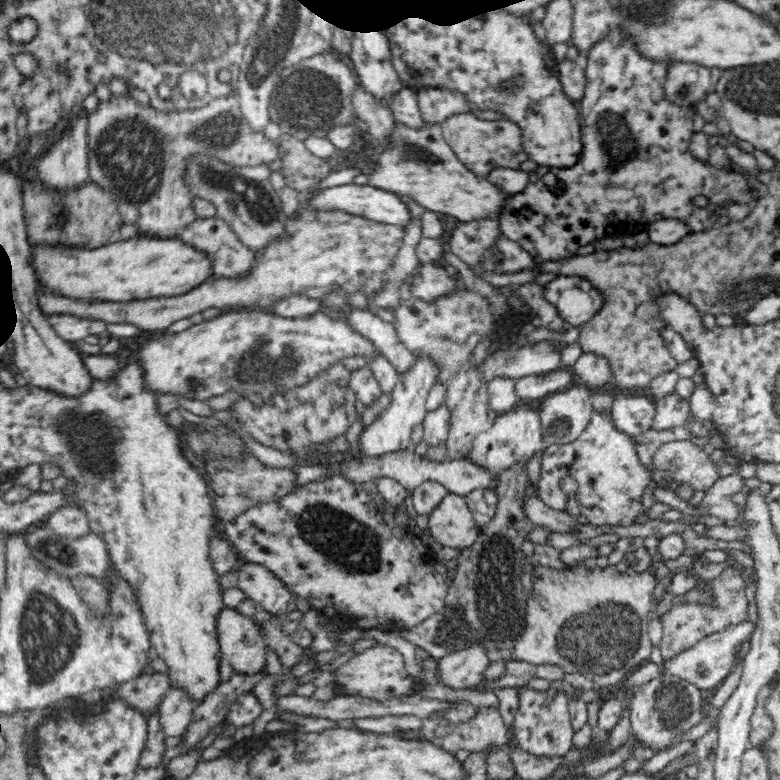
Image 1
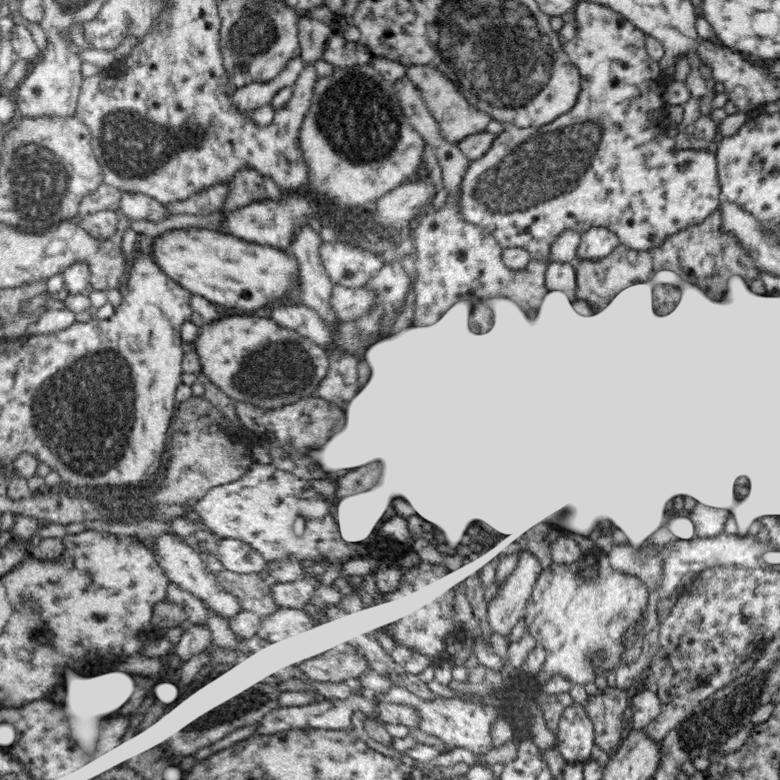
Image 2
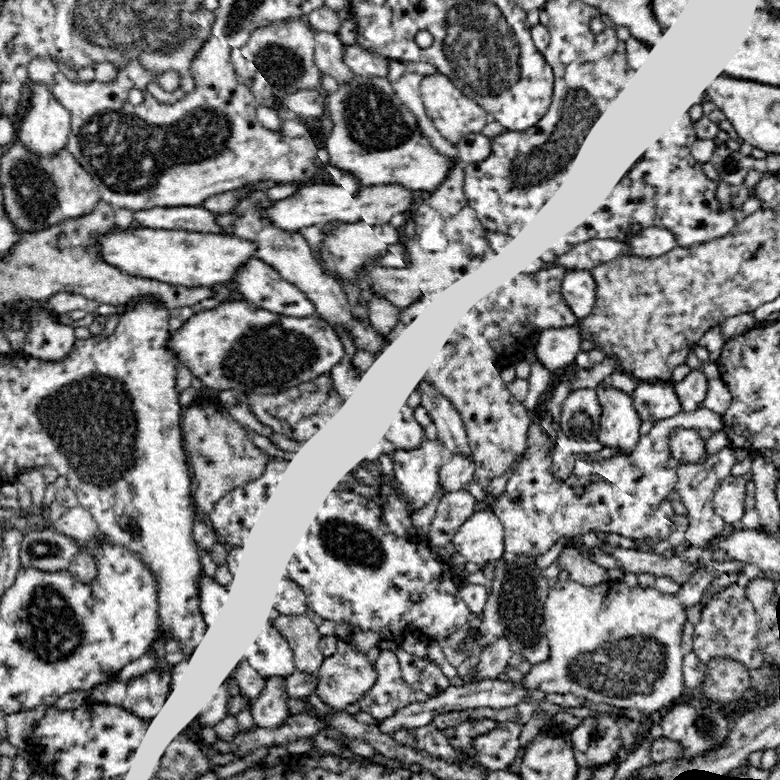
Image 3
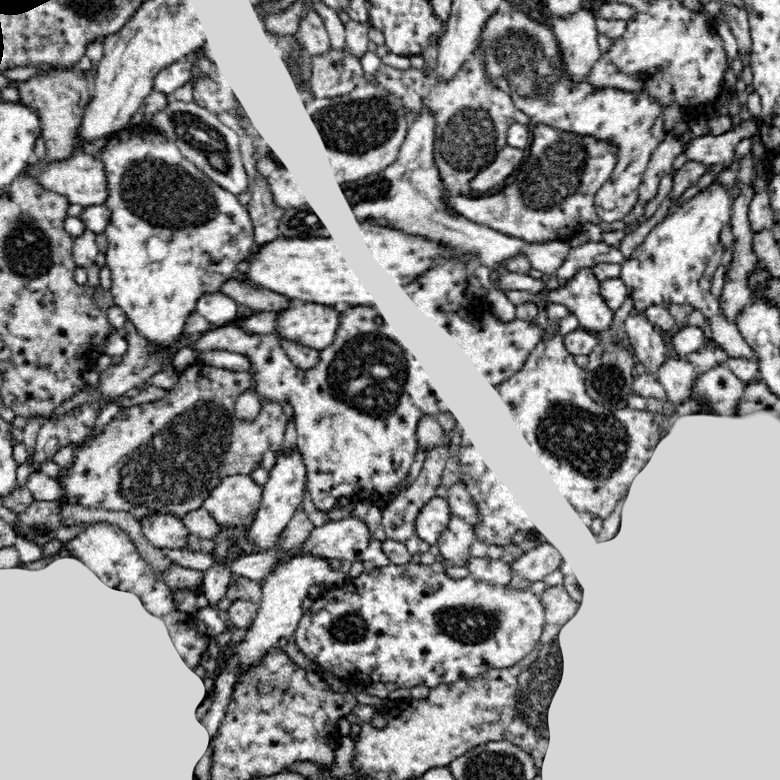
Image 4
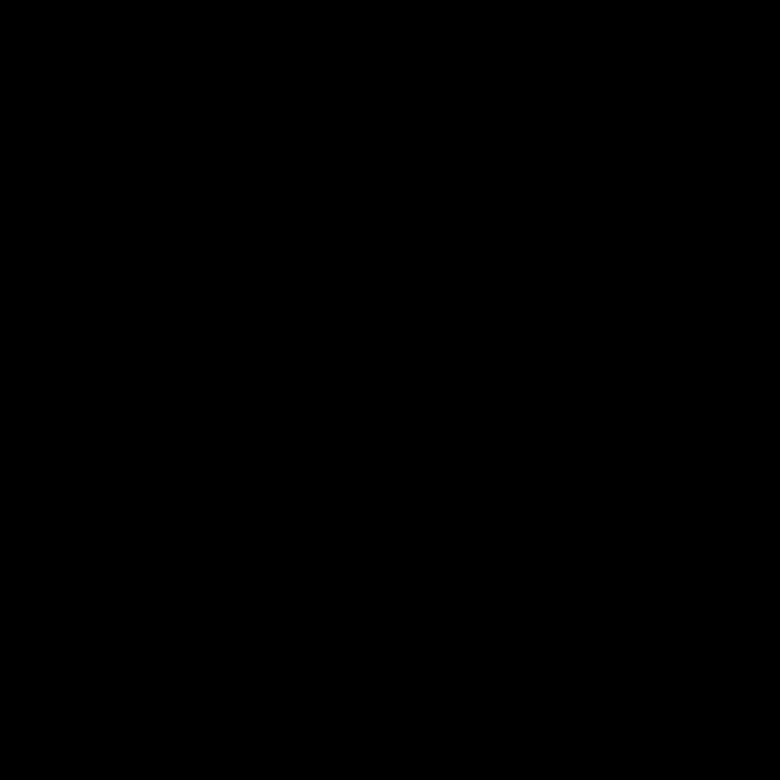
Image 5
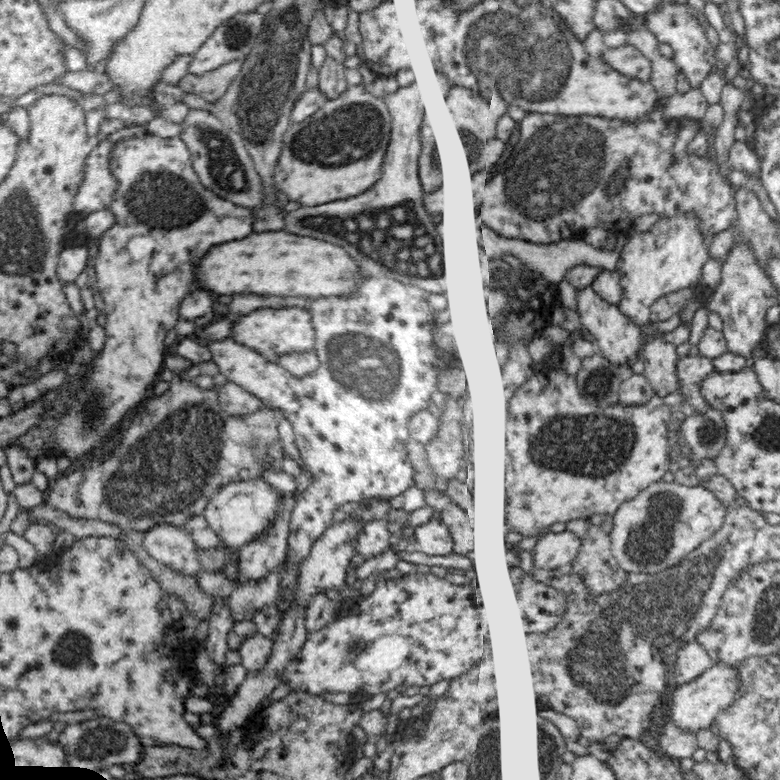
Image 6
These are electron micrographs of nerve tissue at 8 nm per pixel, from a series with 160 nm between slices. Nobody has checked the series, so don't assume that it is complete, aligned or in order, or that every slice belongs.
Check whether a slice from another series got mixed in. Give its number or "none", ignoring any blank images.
none

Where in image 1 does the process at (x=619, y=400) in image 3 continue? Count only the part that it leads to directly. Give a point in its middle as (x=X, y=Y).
(x=611, y=480)

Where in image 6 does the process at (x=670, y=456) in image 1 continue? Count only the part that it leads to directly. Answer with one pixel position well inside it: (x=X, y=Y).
(x=662, y=361)

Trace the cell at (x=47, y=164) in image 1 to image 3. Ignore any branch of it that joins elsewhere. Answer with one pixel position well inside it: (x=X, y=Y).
(x=47, y=127)

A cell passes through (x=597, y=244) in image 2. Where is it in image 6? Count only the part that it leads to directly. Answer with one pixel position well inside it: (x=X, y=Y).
(x=387, y=232)

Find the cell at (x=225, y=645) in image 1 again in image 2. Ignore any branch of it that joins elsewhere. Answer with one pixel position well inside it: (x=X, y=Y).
(x=183, y=566)

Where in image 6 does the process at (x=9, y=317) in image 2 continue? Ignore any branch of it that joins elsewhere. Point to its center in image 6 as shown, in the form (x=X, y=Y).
(x=7, y=255)

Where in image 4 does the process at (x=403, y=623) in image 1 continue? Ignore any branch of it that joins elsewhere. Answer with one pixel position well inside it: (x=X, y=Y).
(x=233, y=505)

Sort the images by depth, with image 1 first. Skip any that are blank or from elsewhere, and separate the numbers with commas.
1, 3, 2, 6, 4

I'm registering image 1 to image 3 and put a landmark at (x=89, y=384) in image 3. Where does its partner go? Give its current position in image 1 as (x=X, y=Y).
(x=86, y=398)

